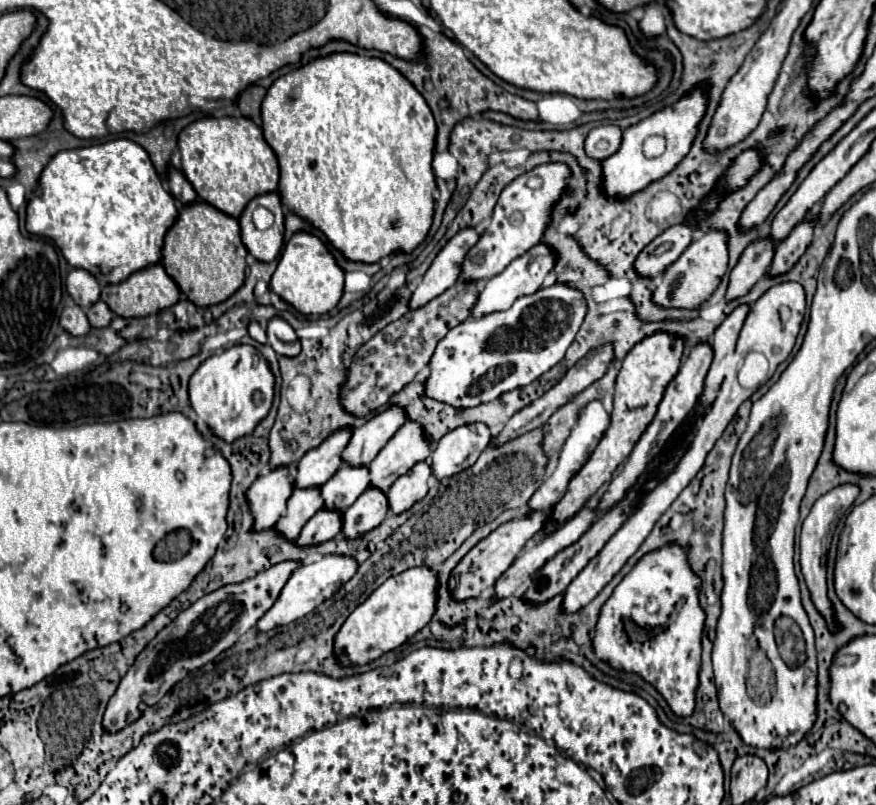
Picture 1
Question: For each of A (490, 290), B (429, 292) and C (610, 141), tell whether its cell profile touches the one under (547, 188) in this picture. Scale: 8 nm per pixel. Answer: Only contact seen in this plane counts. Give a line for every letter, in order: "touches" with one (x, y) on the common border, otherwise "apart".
A: touches (511, 261)
B: touches (467, 253)
C: apart

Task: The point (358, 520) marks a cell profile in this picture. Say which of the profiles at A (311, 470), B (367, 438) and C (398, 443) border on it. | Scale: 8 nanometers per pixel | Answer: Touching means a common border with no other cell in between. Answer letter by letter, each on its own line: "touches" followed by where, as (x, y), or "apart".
A: apart
B: apart
C: touches (379, 488)

